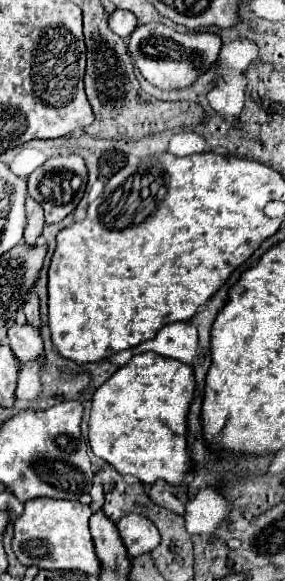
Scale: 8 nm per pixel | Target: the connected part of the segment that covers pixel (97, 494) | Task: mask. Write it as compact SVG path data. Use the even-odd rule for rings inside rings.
M95 482L89 494L91 494L91 498L93 498L91 510L93 510L93 512L95 512L95 510L101 510L101 506L103 506L103 486L101 486L99 482Z

